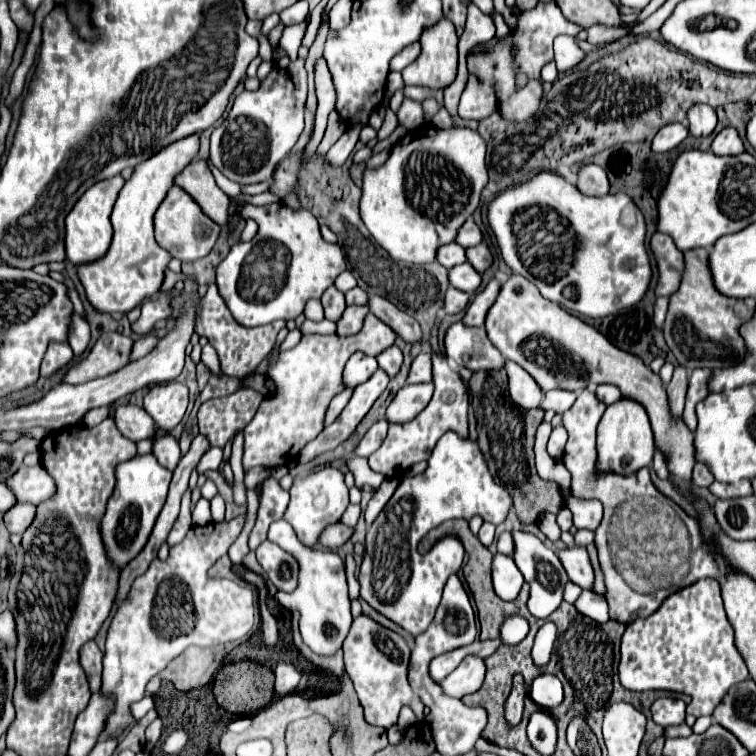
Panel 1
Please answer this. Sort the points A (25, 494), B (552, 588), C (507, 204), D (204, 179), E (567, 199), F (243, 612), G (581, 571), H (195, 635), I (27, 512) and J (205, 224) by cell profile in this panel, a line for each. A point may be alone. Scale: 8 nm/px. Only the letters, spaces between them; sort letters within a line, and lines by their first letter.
A
B
C E
D
F H
G
I
J

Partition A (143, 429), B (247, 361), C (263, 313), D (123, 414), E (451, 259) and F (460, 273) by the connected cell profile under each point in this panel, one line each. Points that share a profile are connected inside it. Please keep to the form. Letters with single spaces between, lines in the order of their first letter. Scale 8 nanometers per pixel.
A D
B
C
E
F

